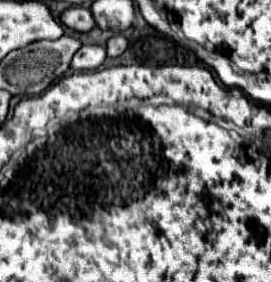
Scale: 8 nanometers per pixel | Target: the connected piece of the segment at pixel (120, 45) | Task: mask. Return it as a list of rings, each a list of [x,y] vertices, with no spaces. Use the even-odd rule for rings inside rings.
[[[115,35],[115,37],[111,37],[109,41],[107,41],[107,55],[109,57],[119,57],[125,49],[127,49],[127,39],[123,37],[123,35]]]

